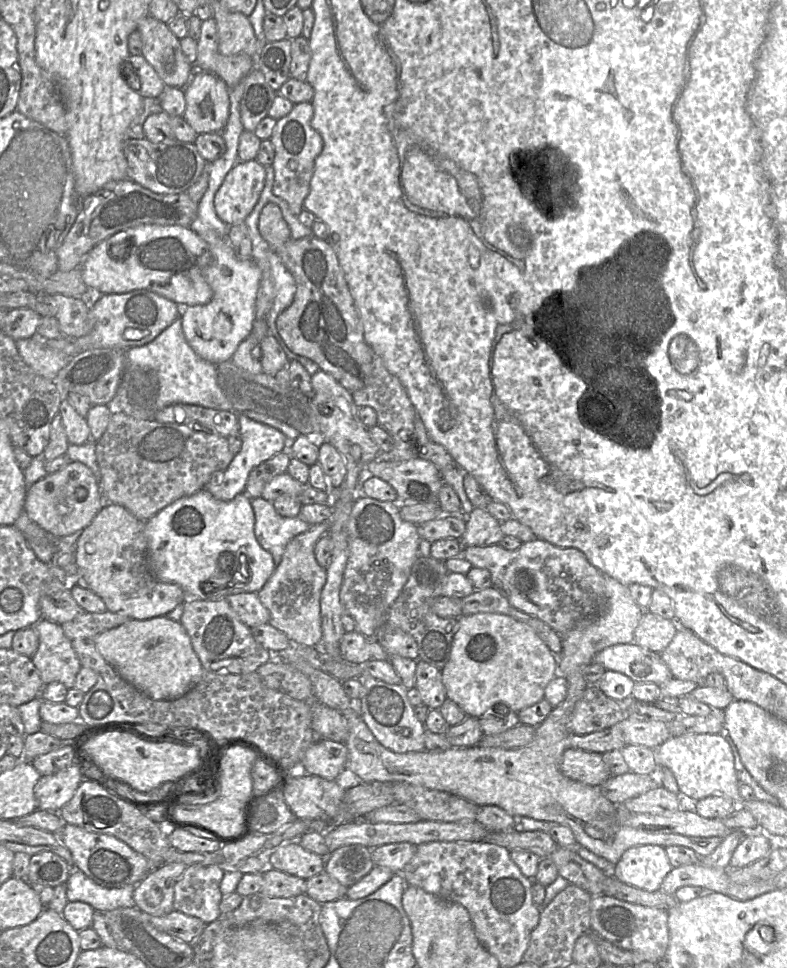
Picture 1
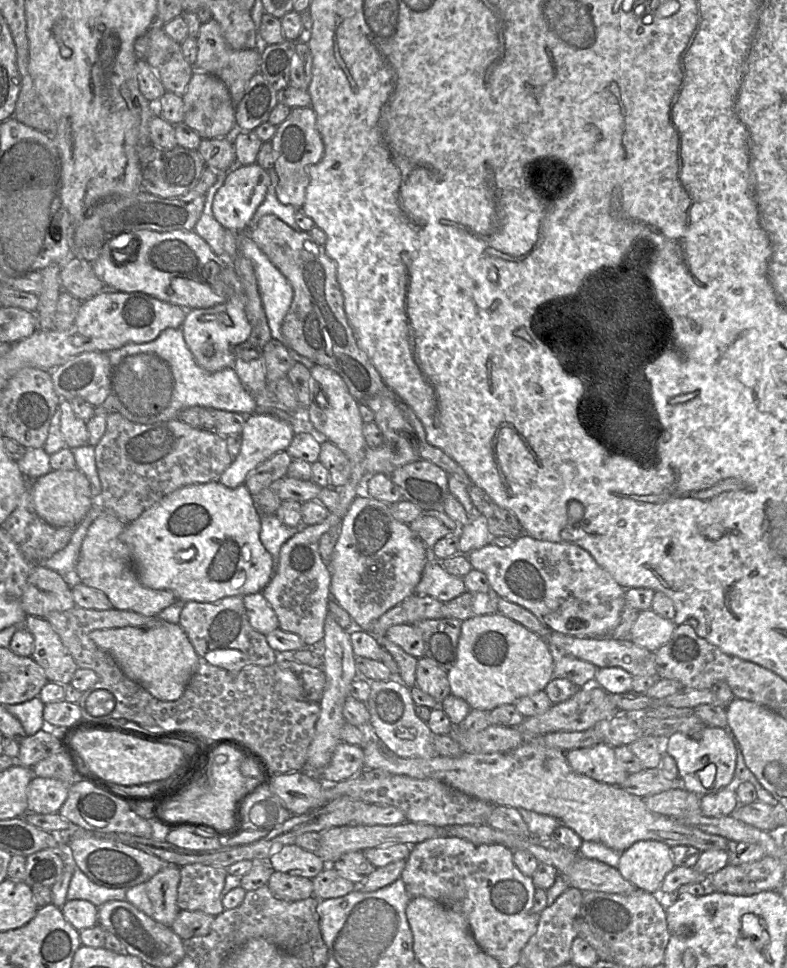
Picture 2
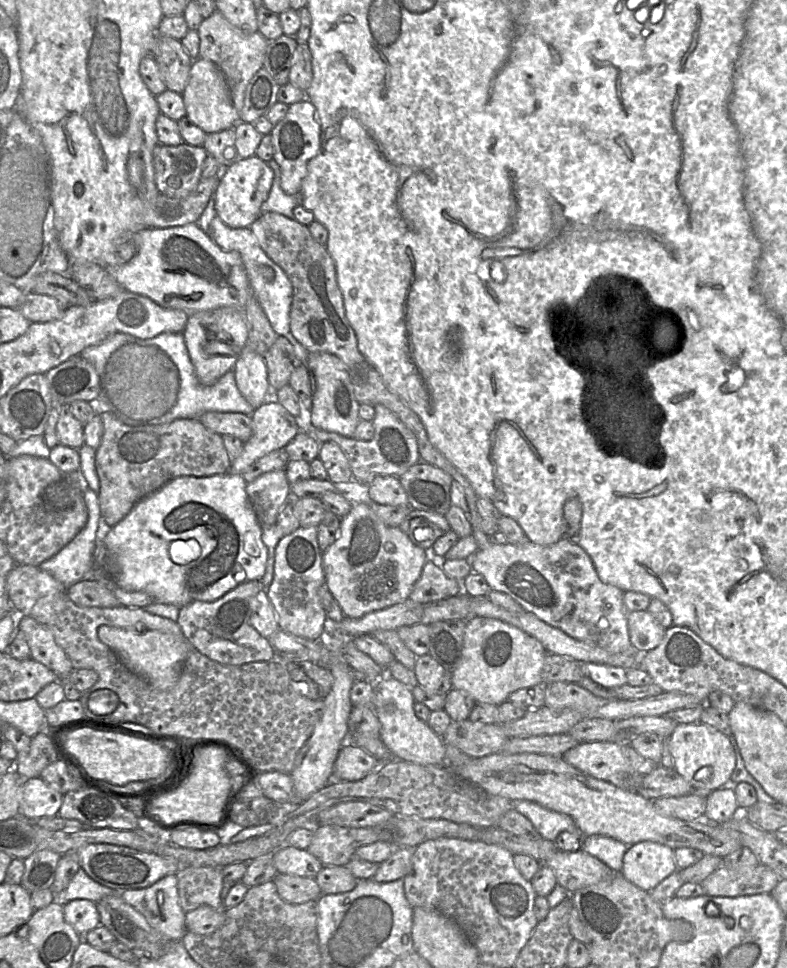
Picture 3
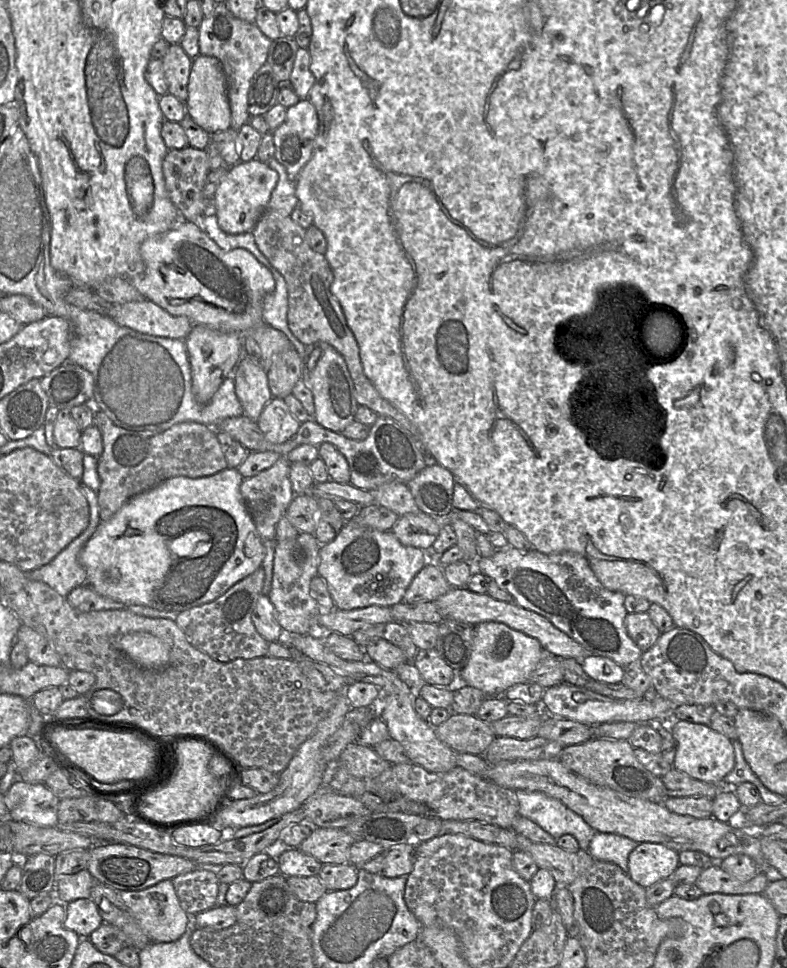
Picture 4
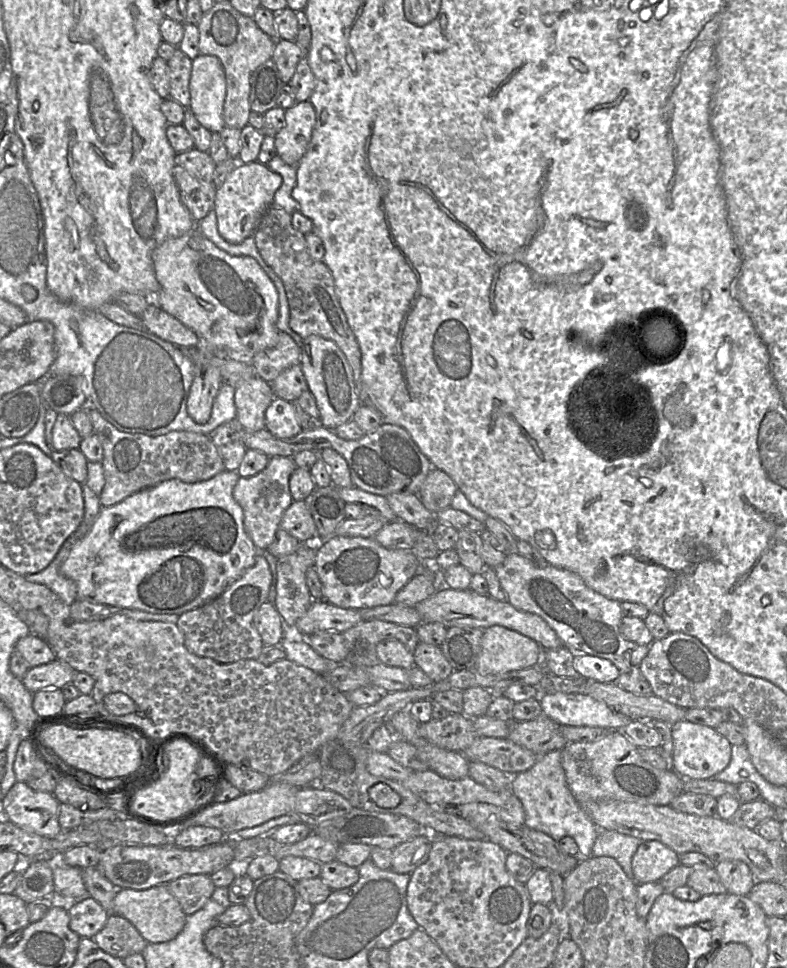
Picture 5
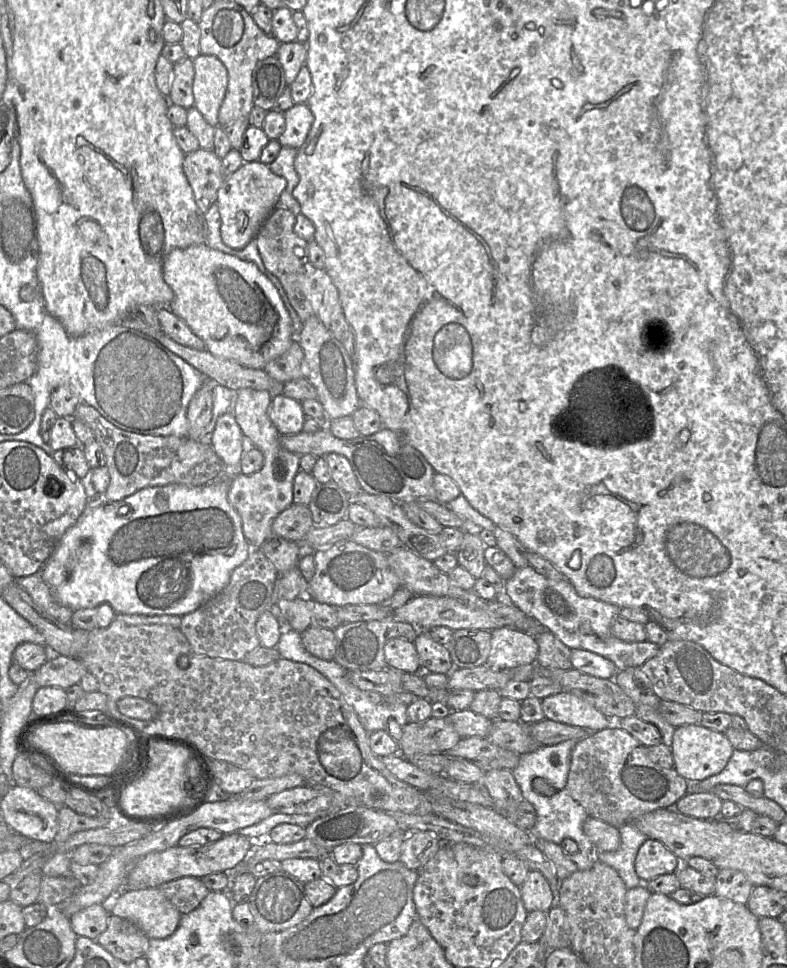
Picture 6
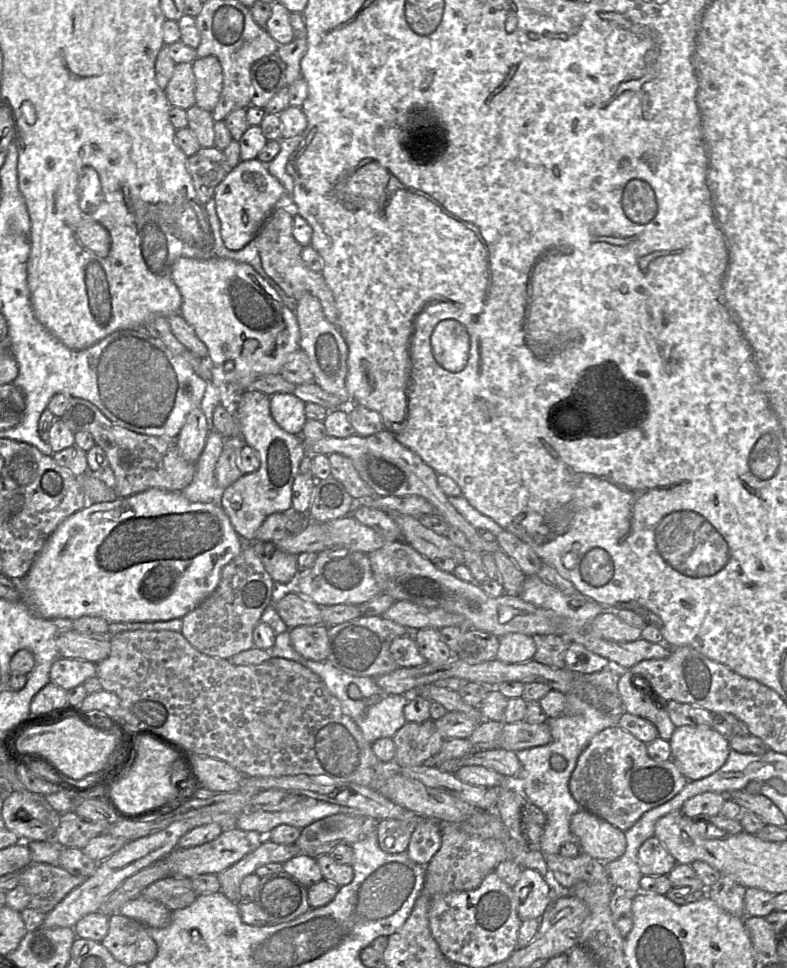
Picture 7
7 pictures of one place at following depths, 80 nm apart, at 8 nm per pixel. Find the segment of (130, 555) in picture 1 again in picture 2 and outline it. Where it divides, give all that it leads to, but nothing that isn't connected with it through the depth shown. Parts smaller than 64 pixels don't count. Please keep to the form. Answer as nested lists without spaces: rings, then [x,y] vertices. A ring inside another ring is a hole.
[[[102,510],[88,528],[83,540],[76,574],[79,582],[102,591],[117,610],[133,611],[144,616],[157,616],[159,612],[177,601],[169,590],[154,590],[141,584],[133,568],[129,546],[121,540],[127,524],[112,512]]]

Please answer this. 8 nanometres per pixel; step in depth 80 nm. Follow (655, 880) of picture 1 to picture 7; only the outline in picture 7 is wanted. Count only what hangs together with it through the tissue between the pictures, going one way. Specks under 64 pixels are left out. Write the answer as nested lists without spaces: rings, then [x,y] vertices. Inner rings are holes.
[[[656,836],[642,843],[637,862],[643,876],[668,875],[677,865],[675,858]]]

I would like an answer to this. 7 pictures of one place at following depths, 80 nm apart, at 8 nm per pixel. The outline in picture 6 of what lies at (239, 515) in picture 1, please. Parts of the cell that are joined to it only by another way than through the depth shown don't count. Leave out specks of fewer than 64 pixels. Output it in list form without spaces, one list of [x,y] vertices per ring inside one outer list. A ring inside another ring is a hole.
[[[228,478],[216,479],[206,485],[197,487],[170,484],[161,487],[144,488],[118,502],[104,502],[101,499],[99,505],[95,505],[95,507],[88,507],[87,505],[77,522],[65,532],[56,545],[51,556],[40,571],[41,576],[52,590],[56,600],[73,611],[108,604],[116,614],[148,616],[184,616],[189,614],[216,596],[229,584],[232,572],[247,560],[252,549],[243,534],[241,518],[228,501],[229,487],[230,480]]]

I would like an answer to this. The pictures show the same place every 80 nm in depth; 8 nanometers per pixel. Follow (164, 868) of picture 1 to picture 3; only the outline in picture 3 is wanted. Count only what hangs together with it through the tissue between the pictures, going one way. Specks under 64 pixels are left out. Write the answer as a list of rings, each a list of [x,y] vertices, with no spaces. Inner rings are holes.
[[[176,874],[167,875],[146,888],[126,890],[122,893],[121,898],[140,912],[151,927],[168,940],[180,941],[187,932],[185,925],[186,913],[179,903],[178,878]]]

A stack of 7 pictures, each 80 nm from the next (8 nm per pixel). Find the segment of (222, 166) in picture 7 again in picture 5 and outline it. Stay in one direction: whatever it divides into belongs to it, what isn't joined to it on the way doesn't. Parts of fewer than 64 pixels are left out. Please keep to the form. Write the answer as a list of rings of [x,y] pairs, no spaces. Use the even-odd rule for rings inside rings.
[[[196,148],[175,156],[173,177],[182,203],[196,223],[213,209],[218,189],[213,181],[215,168],[208,152]]]

